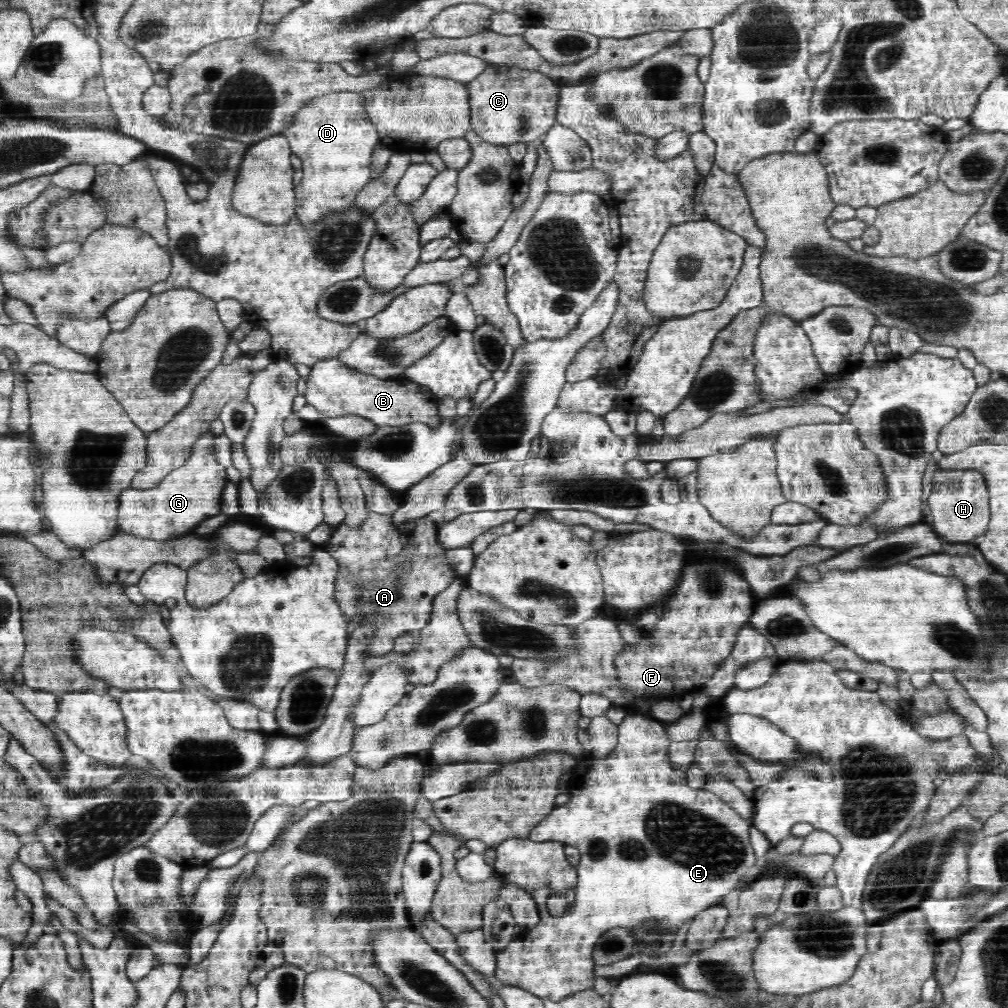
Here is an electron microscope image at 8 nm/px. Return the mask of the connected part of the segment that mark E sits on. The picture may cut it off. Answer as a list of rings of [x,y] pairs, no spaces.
[[[632,715],[625,716],[624,720],[620,722],[619,728],[619,742],[614,746],[614,750],[610,754],[606,754],[604,758],[586,757],[583,761],[580,761],[575,765],[579,771],[580,783],[575,788],[569,791],[569,800],[566,804],[554,805],[553,810],[548,816],[544,816],[538,825],[532,829],[529,838],[536,842],[544,841],[556,841],[564,844],[571,844],[579,850],[579,861],[574,865],[576,871],[575,884],[573,886],[574,902],[571,906],[566,906],[566,910],[562,914],[556,916],[550,913],[547,907],[546,898],[542,898],[542,882],[536,878],[536,872],[534,872],[534,862],[528,860],[528,852],[524,852],[524,844],[522,842],[528,842],[528,840],[516,837],[506,839],[495,847],[496,859],[495,867],[497,870],[496,876],[500,880],[511,880],[514,884],[517,884],[521,889],[528,890],[534,898],[538,910],[539,910],[539,924],[534,926],[532,930],[528,931],[524,935],[520,935],[517,941],[510,943],[505,949],[497,950],[495,955],[495,972],[494,976],[504,983],[512,983],[512,985],[519,986],[528,992],[541,998],[549,998],[557,1001],[564,998],[569,994],[575,993],[579,990],[592,988],[594,986],[593,978],[593,966],[595,965],[592,959],[592,952],[594,948],[594,942],[602,937],[608,930],[612,928],[630,928],[637,927],[640,921],[647,919],[656,919],[670,927],[672,932],[676,932],[680,927],[682,930],[686,930],[686,926],[690,924],[690,920],[697,916],[702,910],[706,910],[710,907],[710,904],[719,902],[720,899],[728,894],[730,891],[736,888],[736,884],[740,882],[742,876],[746,870],[749,870],[754,866],[755,853],[753,852],[753,846],[749,841],[747,828],[749,824],[746,821],[742,821],[738,814],[732,811],[732,808],[728,808],[719,798],[713,796],[711,792],[696,792],[692,790],[686,782],[686,772],[674,772],[669,767],[666,760],[666,750],[671,744],[671,735],[666,729],[666,724],[663,722],[657,722],[651,717]]]

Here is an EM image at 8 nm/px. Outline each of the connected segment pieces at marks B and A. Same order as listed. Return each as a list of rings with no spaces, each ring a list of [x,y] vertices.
[[[328,357],[311,367],[312,372],[306,378],[308,388],[304,397],[308,404],[328,412],[328,416],[356,413],[375,425],[399,427],[422,424],[430,430],[438,430],[442,426],[443,421],[438,414],[440,399],[424,384],[416,383],[406,376],[398,379],[373,377],[344,364],[338,357]]]
[[[367,509],[365,517],[357,524],[350,525],[346,518],[332,529],[330,540],[323,546],[339,564],[333,582],[333,600],[340,609],[341,616],[355,630],[368,630],[367,643],[363,653],[366,657],[380,656],[394,651],[395,640],[403,632],[420,630],[426,626],[433,598],[441,590],[447,589],[456,578],[445,555],[445,549],[437,542],[437,524],[428,515],[416,520],[412,531],[402,533],[392,520],[393,514],[382,514]]]

